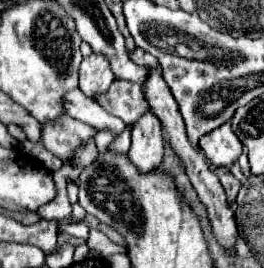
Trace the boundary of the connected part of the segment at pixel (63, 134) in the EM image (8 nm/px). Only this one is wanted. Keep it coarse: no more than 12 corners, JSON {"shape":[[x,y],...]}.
{"shape":[[67,114],[41,124],[41,142],[63,162],[95,128]]}

